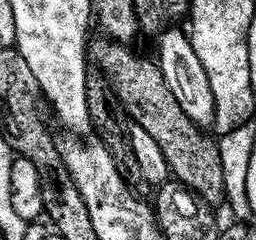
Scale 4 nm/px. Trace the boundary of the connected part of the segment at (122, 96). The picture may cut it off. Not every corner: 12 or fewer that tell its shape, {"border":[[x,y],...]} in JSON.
{"border":[[91,42],[120,108],[158,143],[168,172],[216,207],[215,136],[182,111],[151,56]]}

